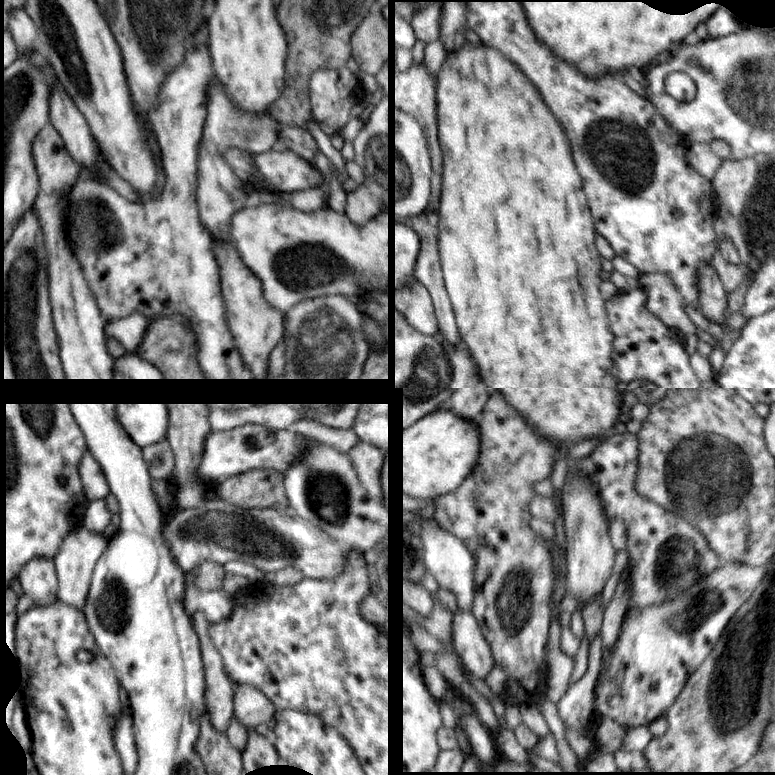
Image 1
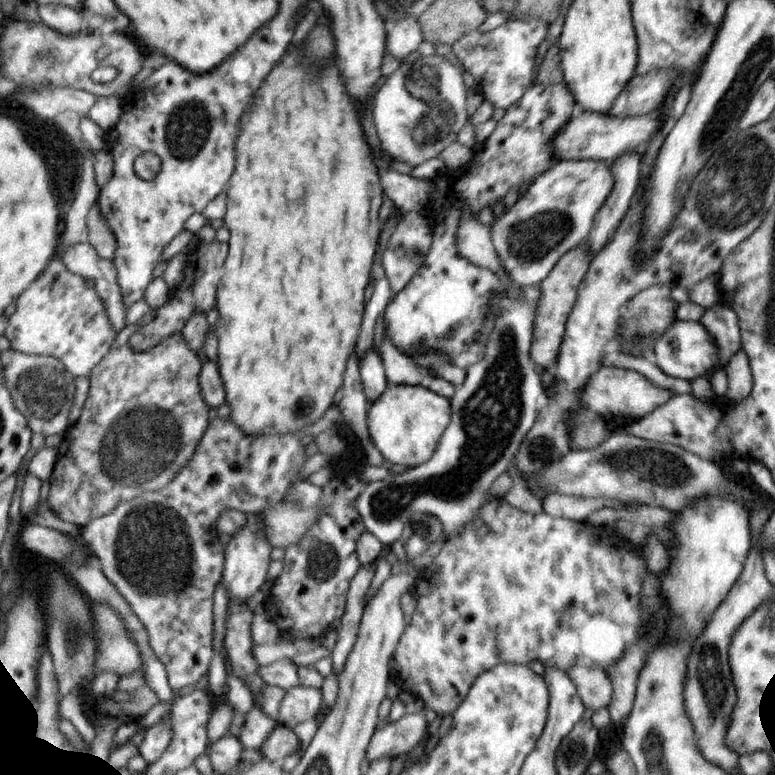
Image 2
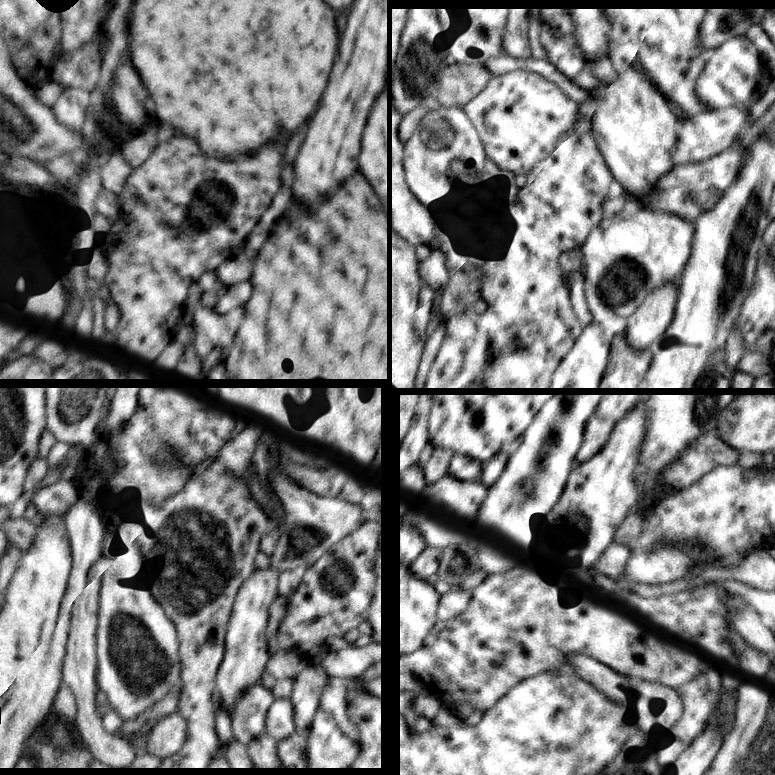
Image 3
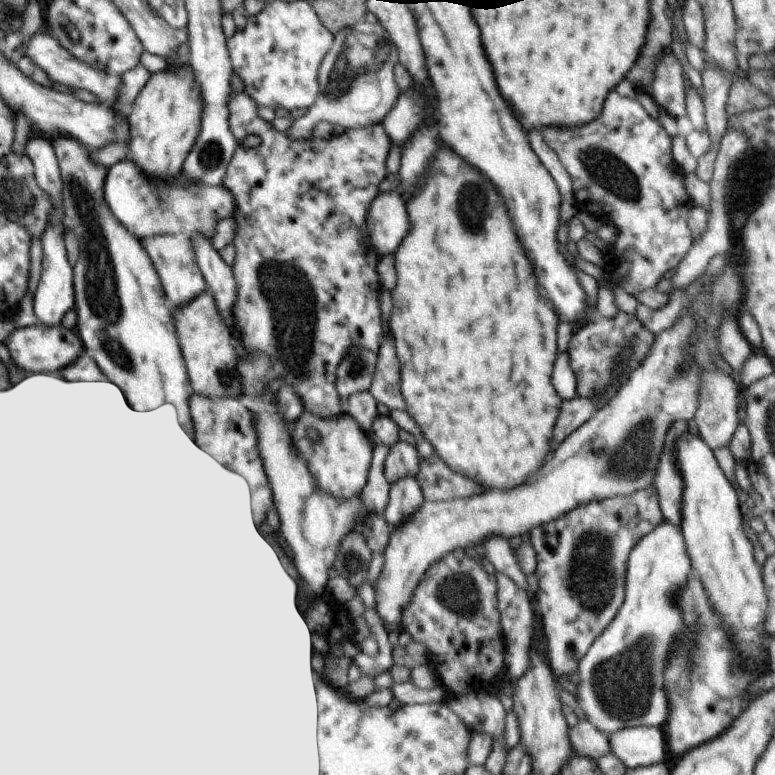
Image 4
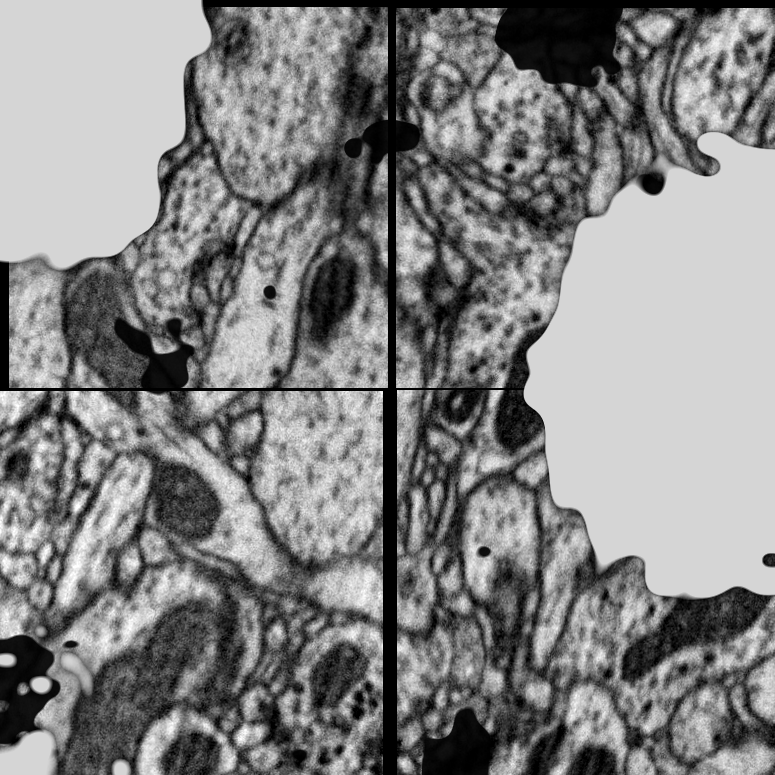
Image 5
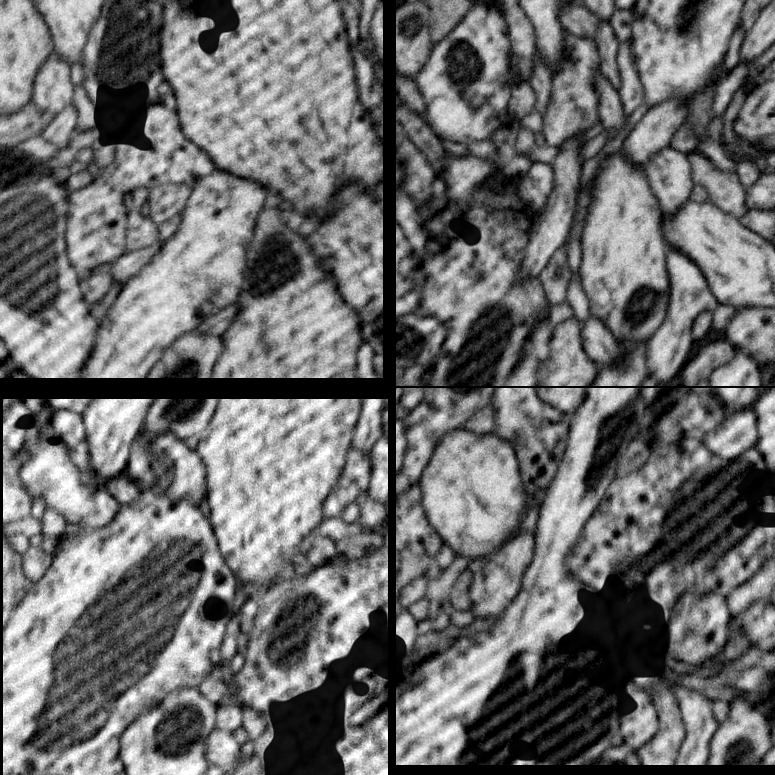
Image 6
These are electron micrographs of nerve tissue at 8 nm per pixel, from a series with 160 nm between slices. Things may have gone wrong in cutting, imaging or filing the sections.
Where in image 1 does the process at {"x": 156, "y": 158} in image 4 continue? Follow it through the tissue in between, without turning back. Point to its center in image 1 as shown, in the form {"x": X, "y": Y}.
{"x": 249, "y": 48}

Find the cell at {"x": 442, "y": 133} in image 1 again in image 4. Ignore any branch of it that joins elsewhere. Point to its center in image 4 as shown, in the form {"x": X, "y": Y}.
{"x": 475, "y": 341}

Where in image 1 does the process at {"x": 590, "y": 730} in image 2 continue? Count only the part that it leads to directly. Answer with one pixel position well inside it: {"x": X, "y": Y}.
{"x": 260, "y": 760}

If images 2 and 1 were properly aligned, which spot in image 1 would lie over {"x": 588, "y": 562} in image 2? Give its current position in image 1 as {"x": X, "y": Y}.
{"x": 239, "y": 613}

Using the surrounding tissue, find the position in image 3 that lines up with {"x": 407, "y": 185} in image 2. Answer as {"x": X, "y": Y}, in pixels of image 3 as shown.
{"x": 441, "y": 248}

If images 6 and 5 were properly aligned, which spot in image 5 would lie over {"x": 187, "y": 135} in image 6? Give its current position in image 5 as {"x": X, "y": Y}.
{"x": 236, "y": 195}

